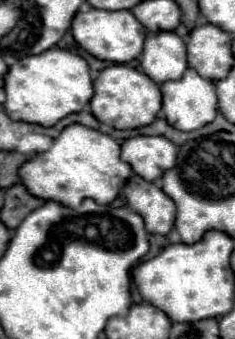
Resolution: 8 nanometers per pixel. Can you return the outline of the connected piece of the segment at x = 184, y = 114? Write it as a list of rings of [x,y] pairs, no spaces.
[[[188,68],[180,80],[162,84],[160,90],[162,90],[162,112],[164,112],[164,118],[176,130],[186,130],[186,132],[198,130],[202,126],[206,126],[208,122],[212,122],[216,112],[218,112],[218,100],[216,100],[214,82],[198,76],[198,72],[194,72],[192,68]]]

